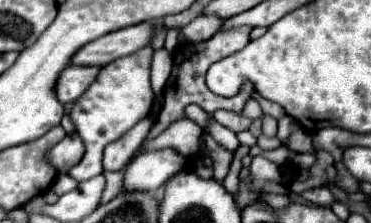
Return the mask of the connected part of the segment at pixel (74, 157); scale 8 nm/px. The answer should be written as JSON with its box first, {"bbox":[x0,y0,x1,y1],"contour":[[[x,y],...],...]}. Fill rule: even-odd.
{"bbox":[48,134,84,172],"contour":[[[68,134],[48,154],[48,158],[52,160],[52,164],[56,166],[58,172],[68,172],[74,164],[78,164],[82,160],[82,156],[84,156],[84,142],[78,138],[78,134],[76,136]]]}

